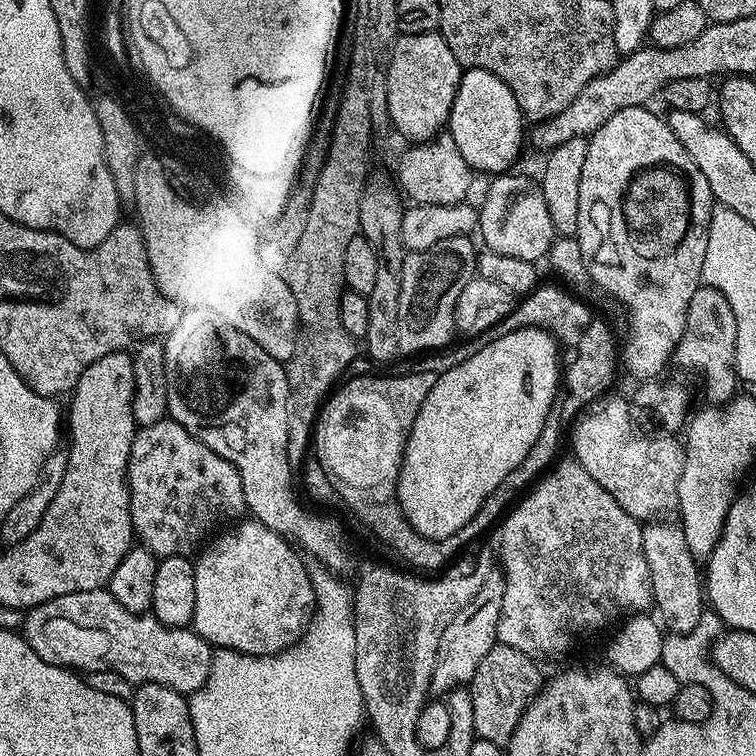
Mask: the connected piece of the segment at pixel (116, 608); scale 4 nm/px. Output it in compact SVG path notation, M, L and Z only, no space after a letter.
M107 587L95 588L94 590L82 590L74 594L62 594L58 598L54 598L50 602L42 602L37 608L27 609L26 615L22 620L22 635L26 643L32 647L34 654L38 654L38 658L42 658L51 664L59 664L62 668L69 670L87 670L88 672L97 672L98 670L110 670L122 674L122 678L126 678L133 686L142 684L161 684L162 686L170 686L170 690L178 690L185 694L196 692L204 683L210 674L210 666L214 655L213 645L207 640L202 639L191 627L186 628L168 628L162 621L157 620L151 614L137 614L126 610L126 606L122 606L122 602L118 602L118 598L114 598L114 594L110 594Z

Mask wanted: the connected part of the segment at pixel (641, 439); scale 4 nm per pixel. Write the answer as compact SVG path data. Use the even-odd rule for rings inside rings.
M616 391L605 392L579 413L576 429L570 432L571 455L590 466L590 470L610 485L628 508L641 510L667 496L669 499L679 488L684 469L685 441L672 434L646 438L637 428L637 401Z

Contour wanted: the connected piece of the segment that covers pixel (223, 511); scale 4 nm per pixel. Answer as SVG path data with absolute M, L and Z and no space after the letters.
M171 418L143 425L137 431L130 446L128 497L135 535L139 543L150 549L157 558L191 557L209 537L219 533L225 526L235 525L248 512L246 494L242 490L242 478L234 465L226 462L226 458L214 454L210 446L194 438L194 434L190 434L178 421Z

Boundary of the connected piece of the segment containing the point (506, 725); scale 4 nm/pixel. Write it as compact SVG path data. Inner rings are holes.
M497 642L482 658L478 670L470 685L474 702L474 730L479 739L507 746L526 707L524 692L520 687L527 682L538 668L537 661L522 654L522 650L514 650L510 646ZM496 684L500 688L496 688Z

